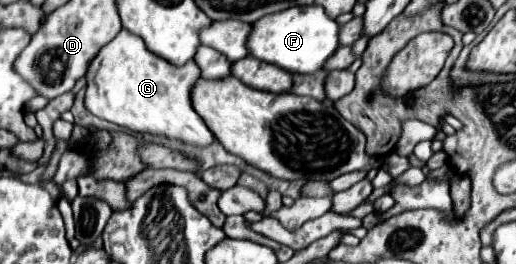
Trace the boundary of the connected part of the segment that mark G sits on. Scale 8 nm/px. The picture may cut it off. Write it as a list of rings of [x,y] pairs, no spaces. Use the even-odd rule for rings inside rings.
[[[121,30],[103,46],[103,50],[99,50],[91,60],[91,66],[87,66],[85,108],[97,118],[135,132],[163,134],[167,138],[179,138],[185,144],[207,146],[215,136],[191,106],[191,88],[199,76],[199,66],[193,60],[175,66],[161,56],[151,54],[139,36]]]

